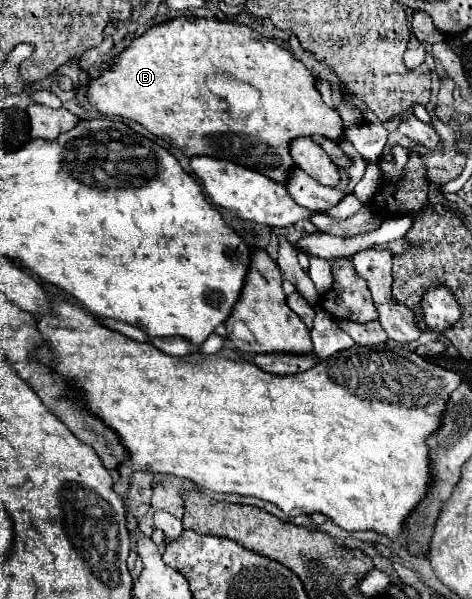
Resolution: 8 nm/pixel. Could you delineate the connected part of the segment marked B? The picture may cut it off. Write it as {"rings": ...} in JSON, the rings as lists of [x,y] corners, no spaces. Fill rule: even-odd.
{"rings":[[[177,17],[173,21],[167,21],[167,23],[161,23],[161,25],[155,25],[151,27],[145,35],[141,35],[139,39],[135,39],[131,43],[131,47],[127,47],[121,55],[119,55],[119,61],[109,69],[109,71],[103,71],[101,77],[93,79],[89,83],[89,101],[93,107],[97,107],[103,115],[109,115],[109,117],[127,117],[127,119],[133,119],[137,123],[141,123],[147,131],[151,131],[153,135],[161,137],[163,141],[167,141],[169,145],[177,145],[185,155],[189,157],[195,157],[195,155],[209,155],[209,157],[217,157],[217,159],[227,159],[227,161],[233,161],[237,165],[243,165],[243,167],[251,167],[259,173],[263,173],[265,177],[273,179],[275,183],[279,185],[285,185],[287,183],[287,177],[289,177],[289,171],[295,167],[291,155],[289,155],[289,145],[293,139],[297,137],[311,137],[311,135],[323,135],[331,141],[339,141],[341,139],[341,117],[335,109],[327,107],[321,99],[321,93],[317,91],[315,87],[315,77],[307,71],[307,67],[297,61],[289,51],[285,51],[283,47],[279,47],[277,43],[261,37],[257,31],[245,27],[245,25],[237,25],[237,23],[231,23],[231,21],[215,21],[215,19],[187,19],[187,17]]]}

